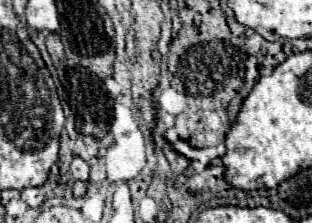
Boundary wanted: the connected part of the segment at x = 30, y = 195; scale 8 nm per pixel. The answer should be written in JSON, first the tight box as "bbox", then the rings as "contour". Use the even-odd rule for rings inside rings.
{"bbox":[22,187,44,207],"contour":[[[36,187],[36,189],[26,189],[26,191],[22,191],[22,199],[24,199],[30,207],[40,207],[42,201],[44,201],[44,195],[42,195],[40,189]]]}

